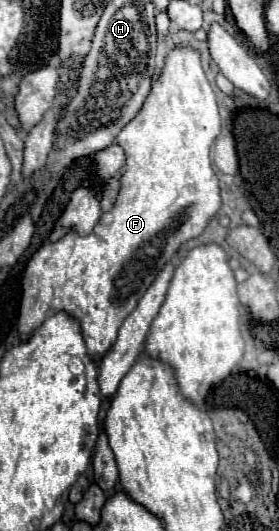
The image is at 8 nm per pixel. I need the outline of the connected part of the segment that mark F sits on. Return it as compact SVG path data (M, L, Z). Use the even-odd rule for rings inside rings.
M191 45L173 47L165 55L163 67L157 71L141 111L115 139L115 143L125 151L125 167L119 179L121 189L113 209L99 217L99 223L89 235L81 237L75 229L71 229L57 243L51 243L49 247L41 245L31 257L31 265L27 261L21 281L23 297L17 323L23 341L29 339L29 335L55 311L67 311L79 319L87 351L93 359L99 359L113 345L123 319L137 307L139 299L145 295L161 269L185 241L199 237L221 209L219 179L209 157L211 145L219 131L221 117L217 99L203 71L201 53Z

